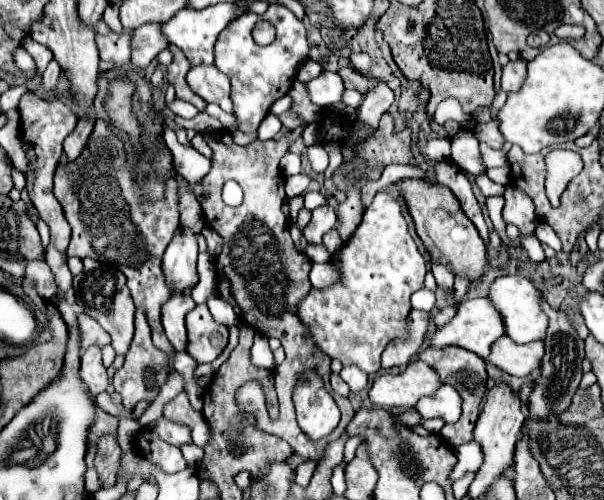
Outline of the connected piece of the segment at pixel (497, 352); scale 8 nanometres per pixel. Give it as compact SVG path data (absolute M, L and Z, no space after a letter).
M502 336L492 344L488 362L504 370L512 376L528 376L534 368L540 366L540 360L544 356L544 342L534 340L528 344L516 344L510 338Z

